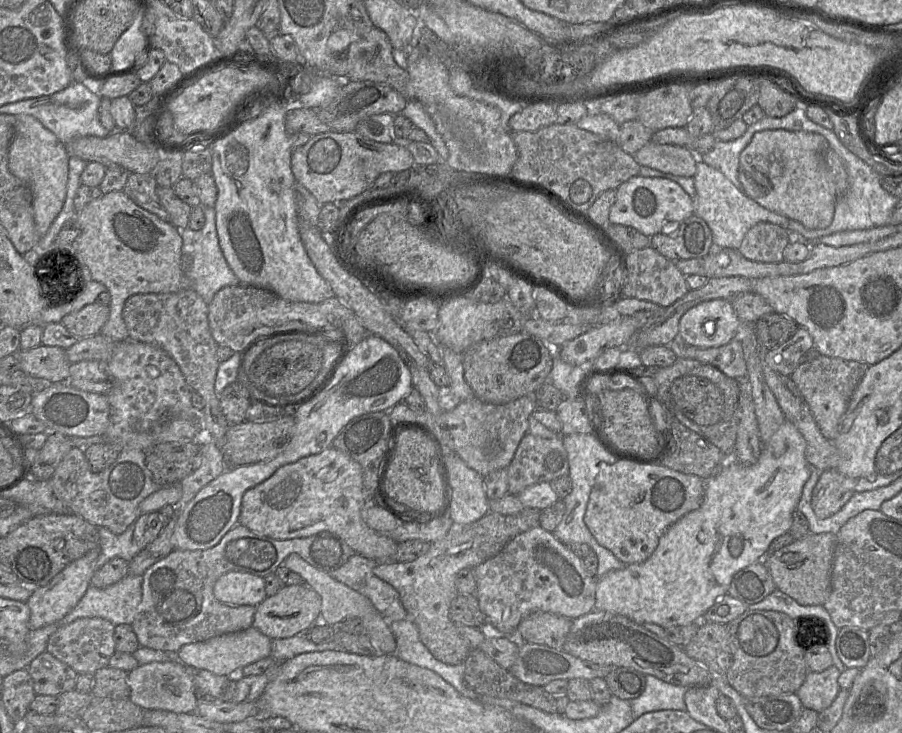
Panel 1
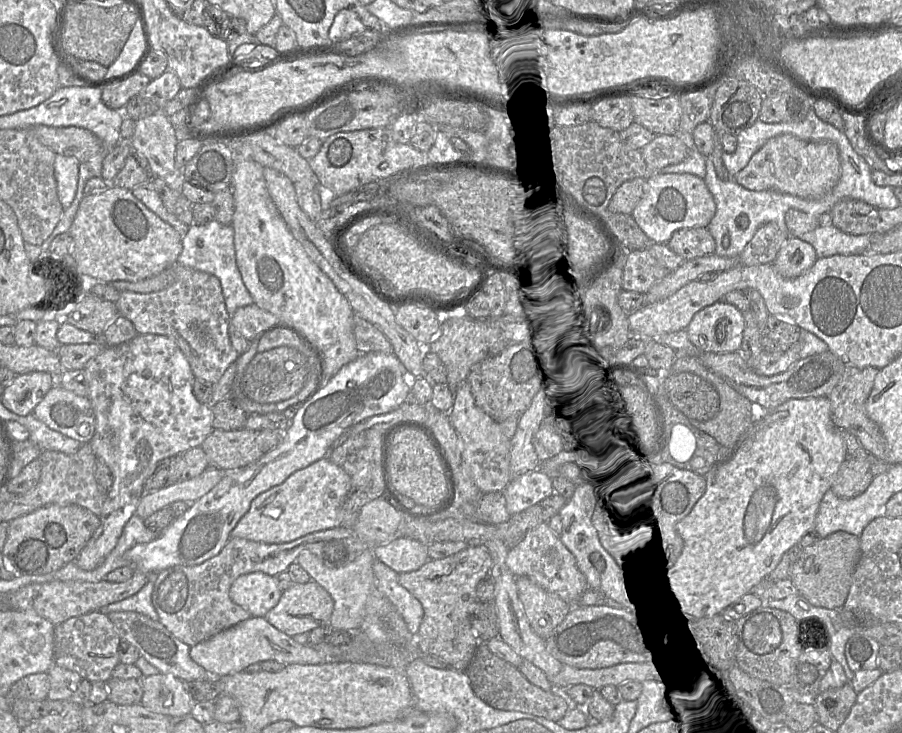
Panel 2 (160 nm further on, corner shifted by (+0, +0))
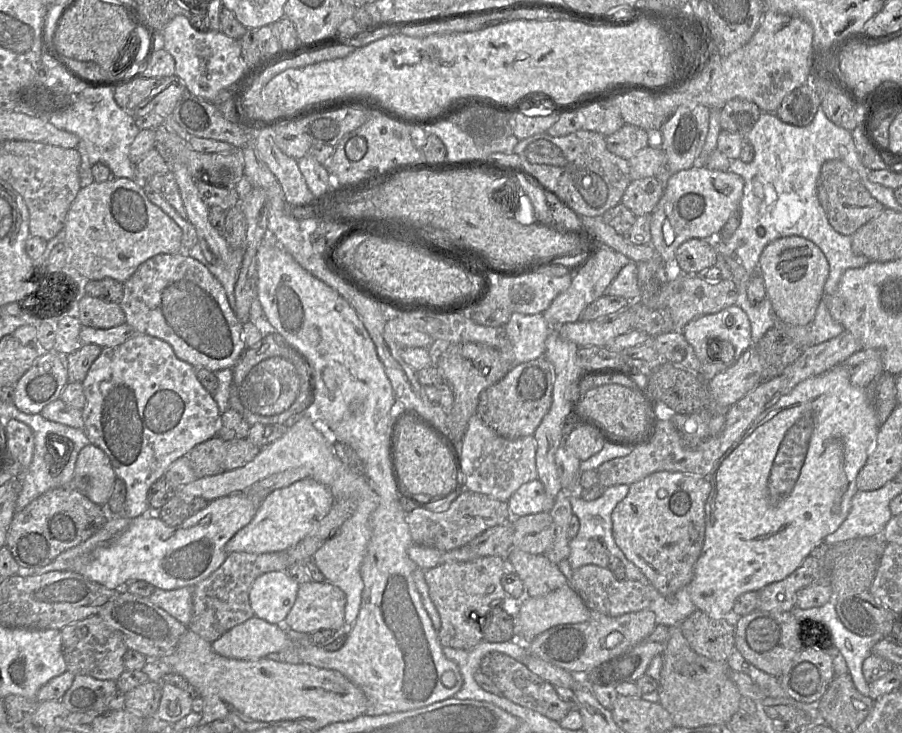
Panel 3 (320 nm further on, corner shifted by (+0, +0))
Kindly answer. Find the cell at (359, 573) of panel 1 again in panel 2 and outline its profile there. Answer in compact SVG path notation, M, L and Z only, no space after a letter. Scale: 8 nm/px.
M375 560L373 571L375 590L395 606L403 617L409 631L416 635L424 616L421 602L399 583L399 573L381 561Z

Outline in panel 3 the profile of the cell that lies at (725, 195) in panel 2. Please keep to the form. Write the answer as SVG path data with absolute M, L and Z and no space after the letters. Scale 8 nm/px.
M819 106L814 119L807 126L791 125L783 122L775 113L762 112L744 137L753 147L754 158L750 163L745 163L740 158L732 159L729 167L730 172L744 179L740 225L728 241L722 241L719 235L711 239L717 252L715 266L721 270L722 279L731 279L730 267L725 258L735 252L741 259L745 275L743 278L731 279L738 289L735 305L747 314L751 324L751 340L755 345L777 323L777 316L768 297L758 304L752 304L747 296L748 284L759 268L761 253L769 243L783 237L800 236L813 242L828 260L829 276L824 285L824 297L810 327L814 345L829 341L841 334L844 328L832 318L827 308L827 297L836 291L846 270L862 268L870 262L867 257L853 252L851 236L842 235L832 228L817 194L817 179L823 164L830 160L844 162L847 150L849 157L853 158L856 147L852 134L832 123Z

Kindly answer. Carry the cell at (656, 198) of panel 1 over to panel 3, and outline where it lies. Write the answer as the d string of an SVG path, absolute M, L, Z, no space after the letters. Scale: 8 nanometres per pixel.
M692 167L672 174L651 213L651 245L663 262L674 265L678 247L689 239L711 240L718 236L729 218L735 212L740 213L743 189L744 179L730 171Z

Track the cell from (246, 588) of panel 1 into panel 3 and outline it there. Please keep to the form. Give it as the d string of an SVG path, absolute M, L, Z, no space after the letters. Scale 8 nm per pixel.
M271 571L259 576L249 592L254 616L271 624L283 625L295 603L299 586L287 571Z

